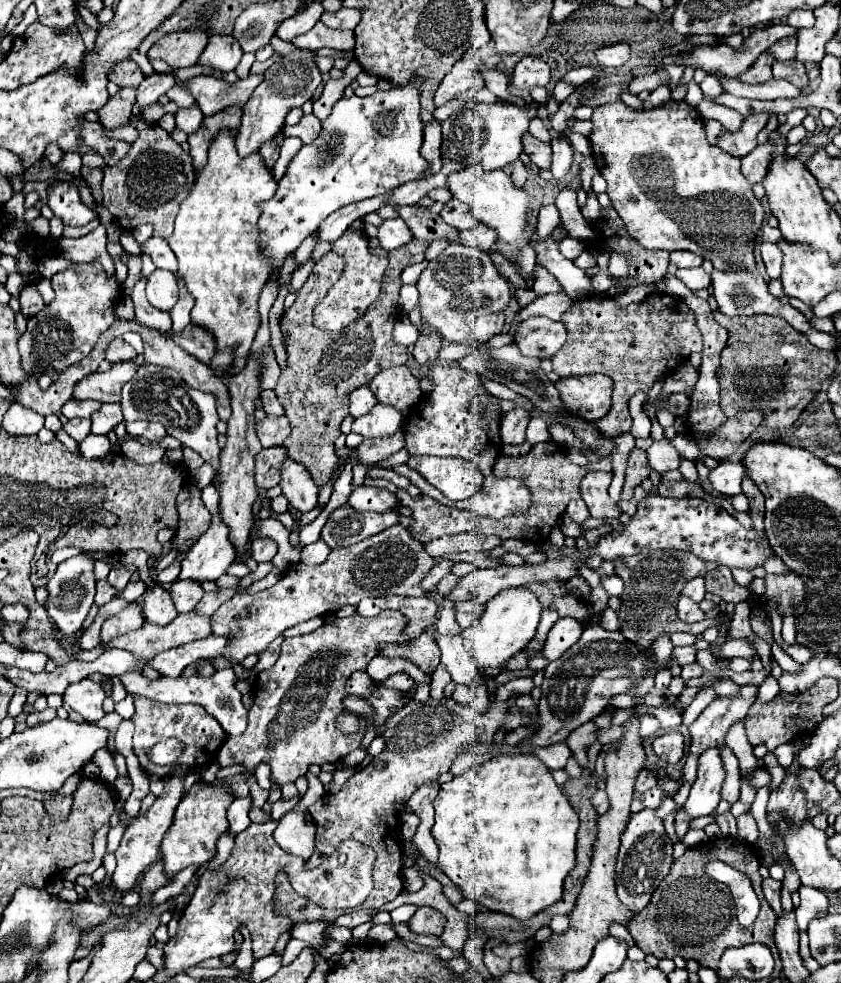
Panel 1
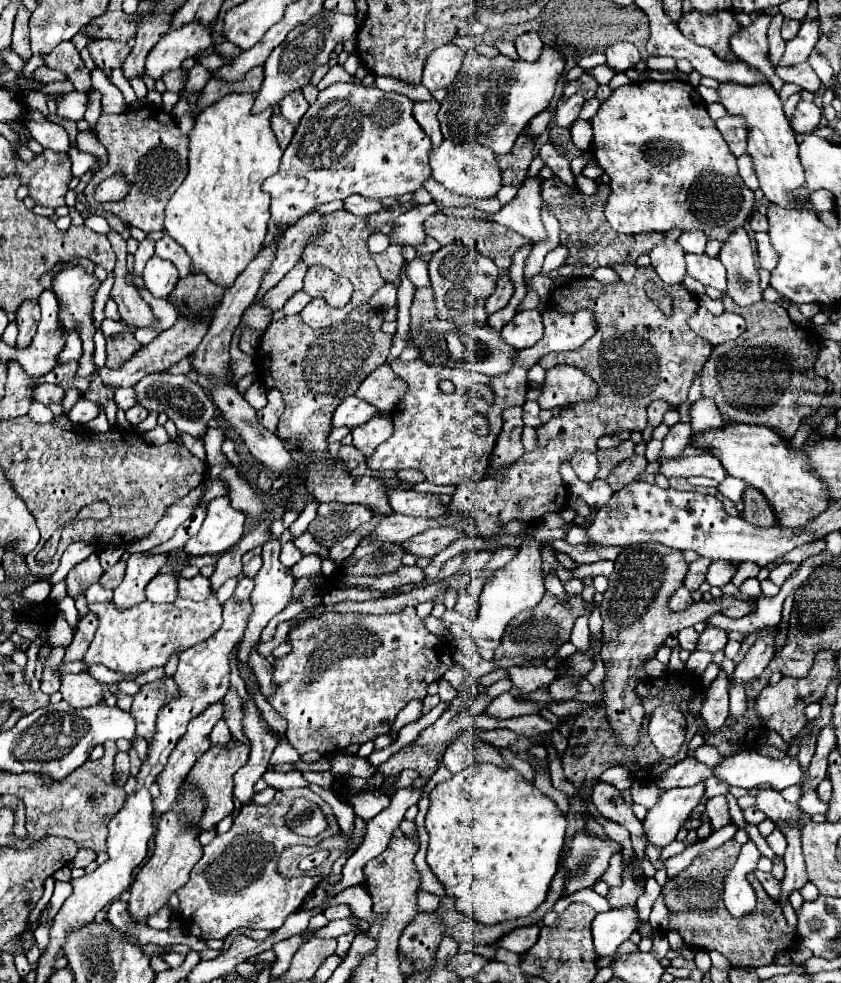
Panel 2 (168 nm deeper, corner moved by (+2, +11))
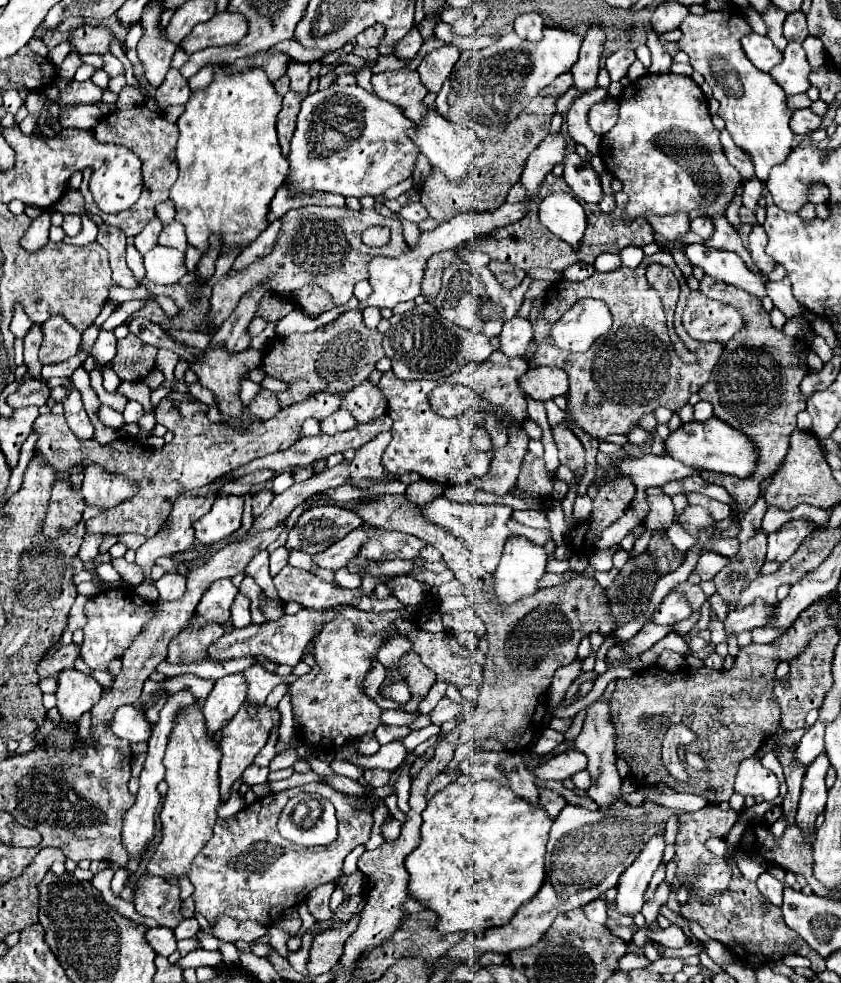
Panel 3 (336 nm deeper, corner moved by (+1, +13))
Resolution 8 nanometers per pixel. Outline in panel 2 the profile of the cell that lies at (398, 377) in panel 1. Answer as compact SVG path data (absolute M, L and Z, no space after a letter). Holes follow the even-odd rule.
M382 364L372 374L366 376L366 380L356 390L356 396L368 400L378 410L388 412L394 410L394 406L406 392L408 392L406 382L402 382L402 378L396 378L388 364Z

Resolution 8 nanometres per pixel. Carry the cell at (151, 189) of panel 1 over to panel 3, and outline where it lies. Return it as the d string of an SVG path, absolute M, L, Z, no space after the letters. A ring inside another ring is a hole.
M143 104L135 106L131 110L115 110L113 114L101 118L101 122L95 126L95 138L103 140L103 142L111 142L111 144L125 144L127 148L131 148L143 160L143 194L131 208L127 208L119 214L105 214L93 202L93 196L89 192L89 180L93 170L86 168L83 171L81 188L79 188L85 196L85 208L91 214L97 214L103 222L121 228L125 232L125 236L137 236L143 230L143 224L147 224L147 220L151 220L151 216L155 214L155 206L169 198L169 190L177 180L177 164L169 162L169 152L175 148L177 136L179 136L179 130L177 130L175 124L167 122L161 114L151 112Z

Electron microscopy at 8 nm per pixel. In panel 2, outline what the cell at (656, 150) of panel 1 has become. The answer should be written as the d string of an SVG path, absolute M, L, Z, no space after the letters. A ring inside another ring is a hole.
M644 80L644 82L632 82L628 86L620 86L616 90L612 90L610 98L604 100L598 108L598 112L590 118L592 130L594 130L594 140L590 150L594 150L594 158L598 162L598 166L610 176L610 196L606 202L606 218L612 224L614 230L624 232L624 234L648 234L648 232L668 232L672 228L678 228L682 232L688 230L702 230L706 234L706 238L710 240L718 240L720 244L724 244L728 240L728 236L740 228L746 226L752 210L754 210L754 192L744 184L744 180L738 174L736 168L736 156L730 152L730 148L726 146L722 134L718 134L714 120L708 116L706 112L706 102L702 102L702 98L698 98L698 92L694 90L692 84L680 82L680 80L672 80L672 82L654 82L654 80Z

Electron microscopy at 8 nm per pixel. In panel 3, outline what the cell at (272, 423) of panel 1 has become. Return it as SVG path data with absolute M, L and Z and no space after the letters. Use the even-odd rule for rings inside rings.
M261 388L261 390L257 392L257 396L251 400L249 410L251 410L251 414L253 414L255 418L259 418L259 420L267 420L267 418L275 416L275 412L279 412L277 396L275 396L271 390Z

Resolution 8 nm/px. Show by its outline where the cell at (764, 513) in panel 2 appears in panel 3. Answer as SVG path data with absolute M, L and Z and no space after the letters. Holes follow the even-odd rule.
M759 530L759 534L741 544L739 554L729 560L727 568L715 576L717 594L727 604L737 604L741 592L749 586L751 580L755 580L761 572L761 566L765 564L765 552L767 552L767 534Z

